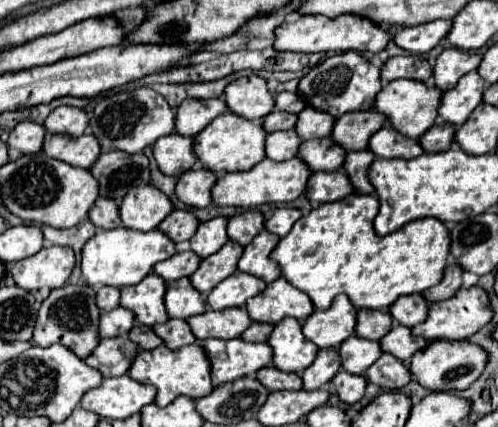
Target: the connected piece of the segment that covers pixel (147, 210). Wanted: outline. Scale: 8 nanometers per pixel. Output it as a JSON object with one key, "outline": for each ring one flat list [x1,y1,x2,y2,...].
{"outline":[[154,185,134,187,120,205,120,219,124,227,150,231,156,229,174,211,172,201]]}

